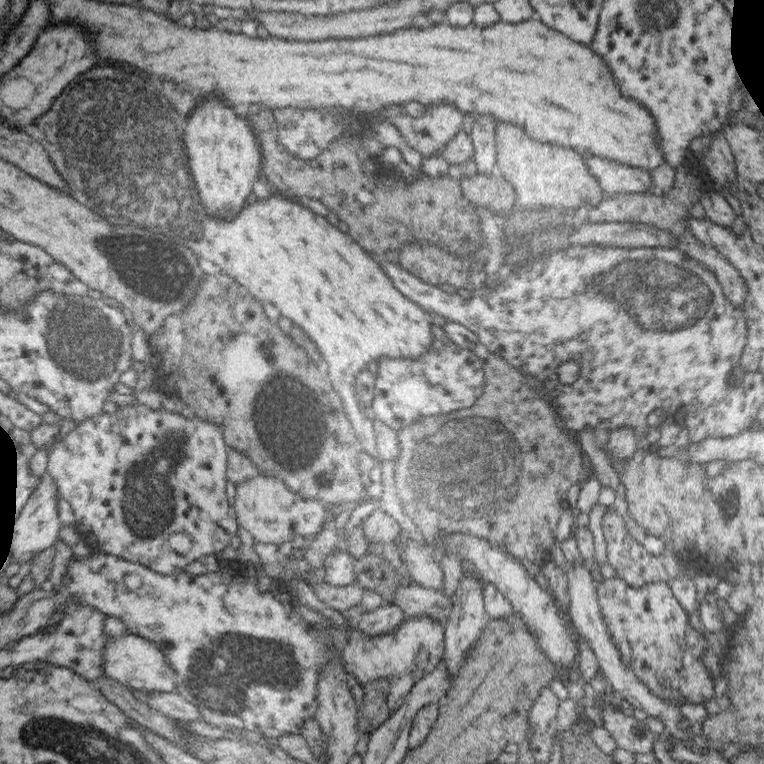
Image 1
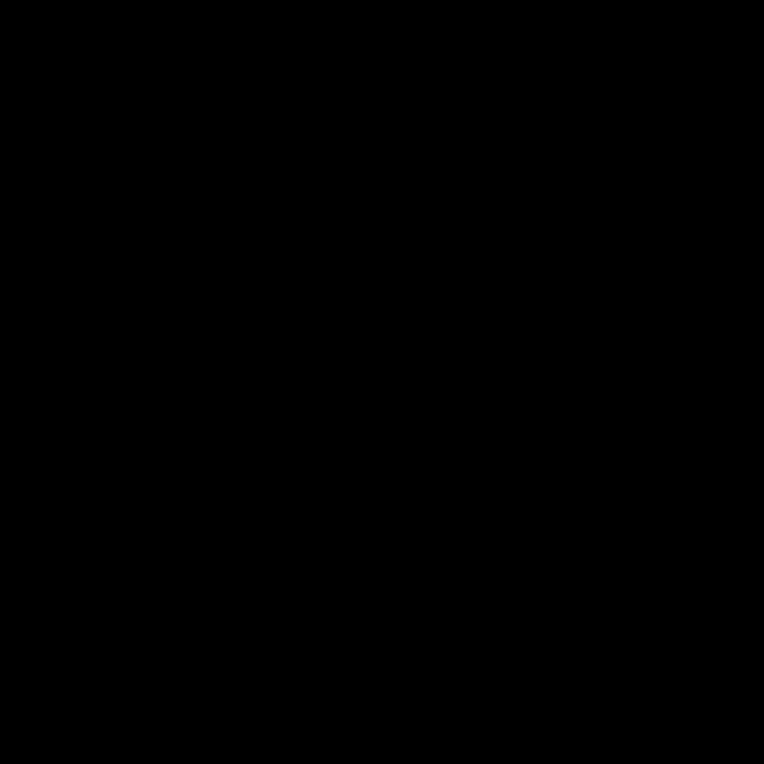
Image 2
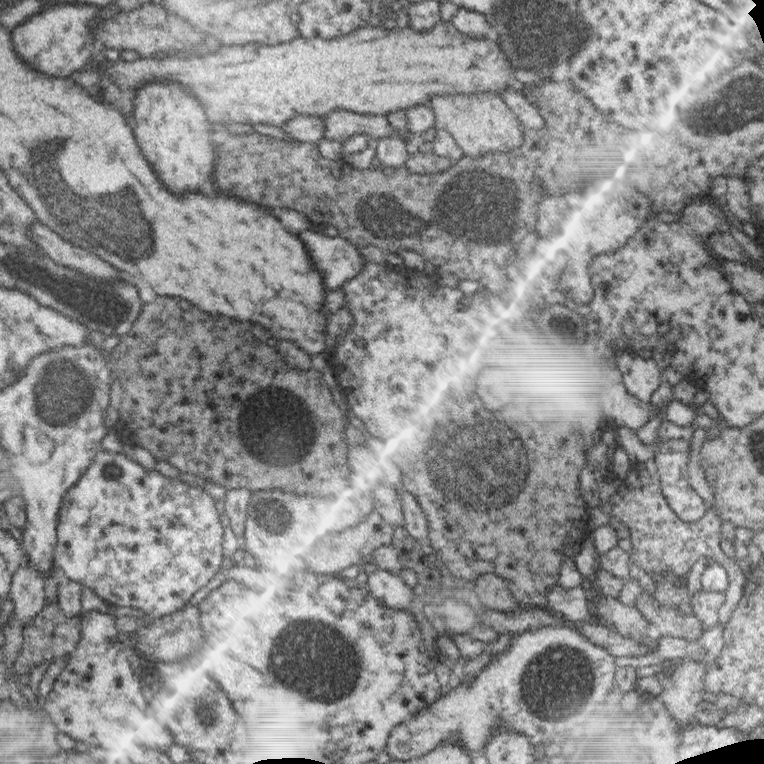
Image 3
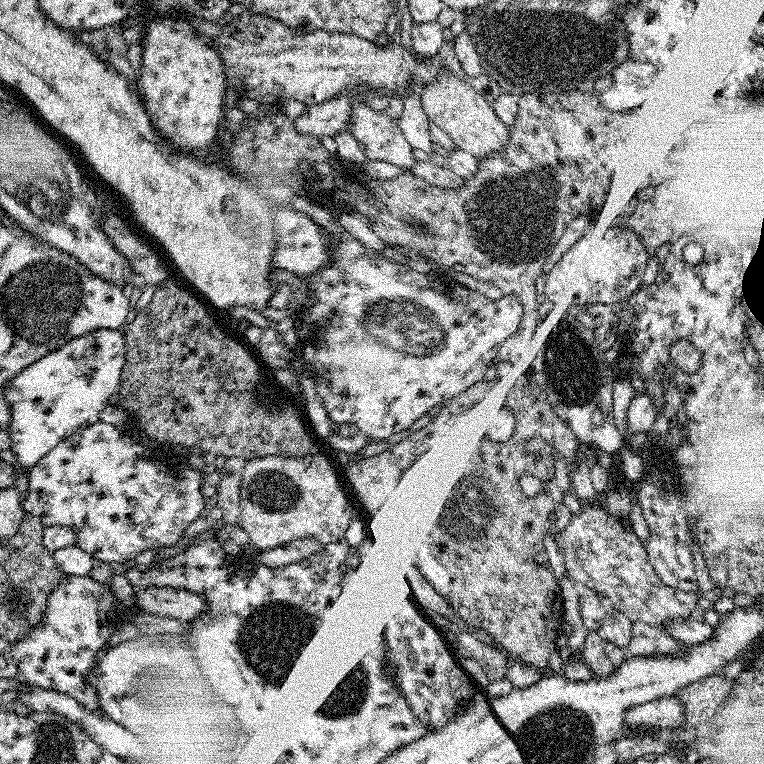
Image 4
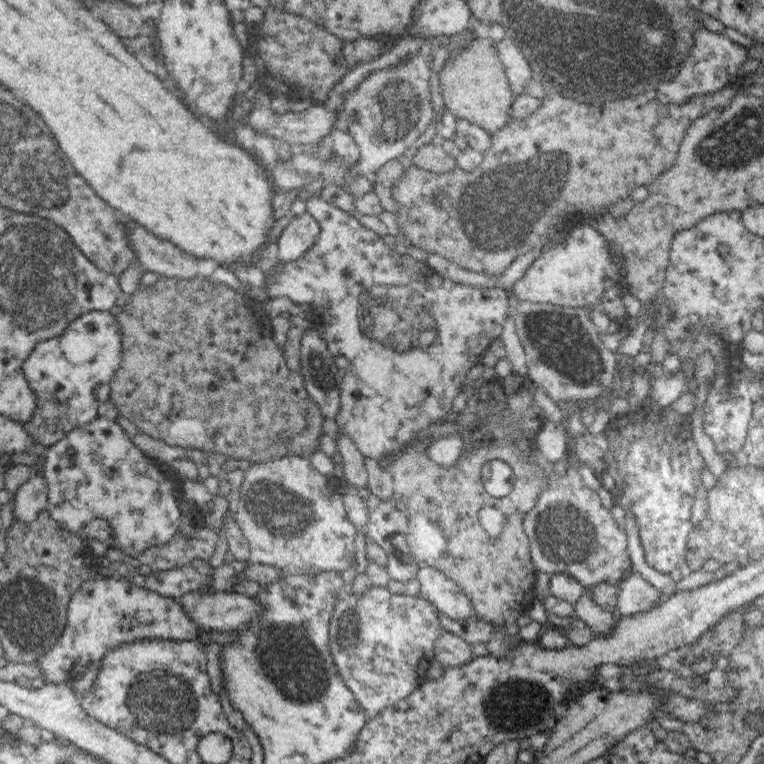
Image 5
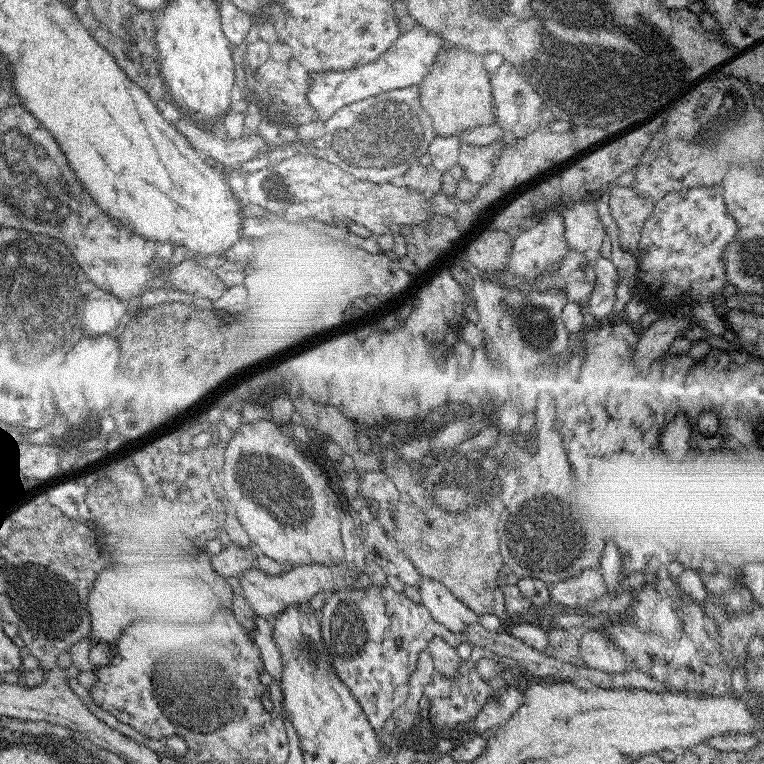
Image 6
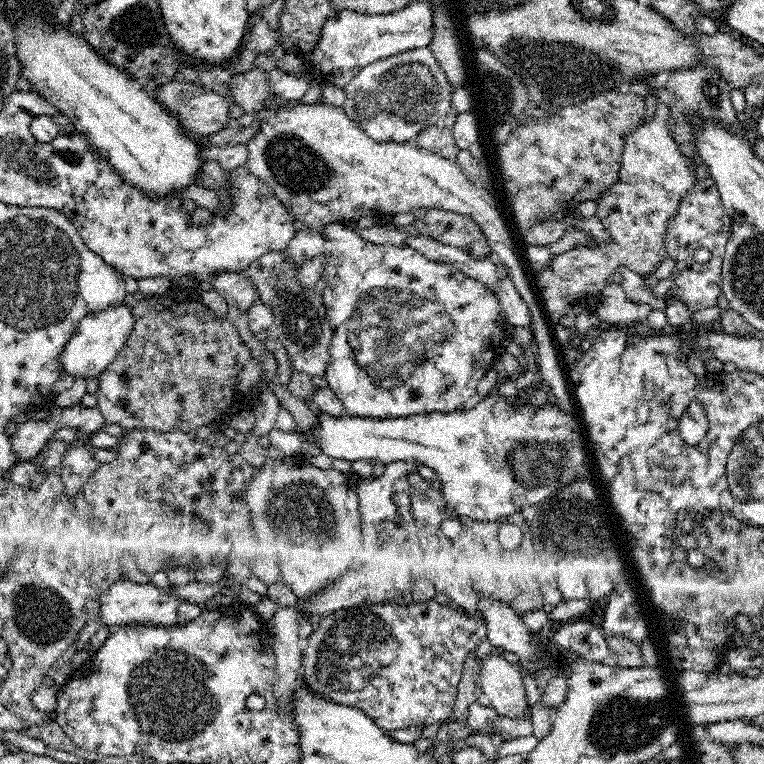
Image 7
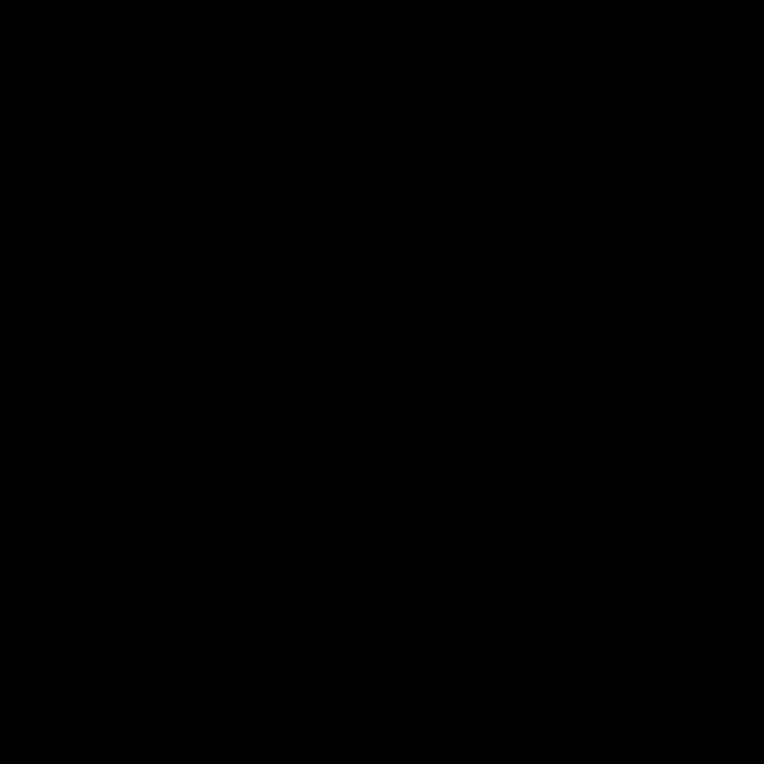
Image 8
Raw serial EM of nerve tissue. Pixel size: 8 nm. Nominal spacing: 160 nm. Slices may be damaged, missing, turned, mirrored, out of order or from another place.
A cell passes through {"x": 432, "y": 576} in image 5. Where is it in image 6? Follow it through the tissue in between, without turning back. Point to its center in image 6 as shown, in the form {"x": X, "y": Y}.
{"x": 439, "y": 602}

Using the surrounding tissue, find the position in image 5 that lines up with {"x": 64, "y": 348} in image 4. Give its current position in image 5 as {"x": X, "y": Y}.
{"x": 54, "y": 328}

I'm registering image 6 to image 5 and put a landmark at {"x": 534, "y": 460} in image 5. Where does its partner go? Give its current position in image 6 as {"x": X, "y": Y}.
{"x": 518, "y": 459}

